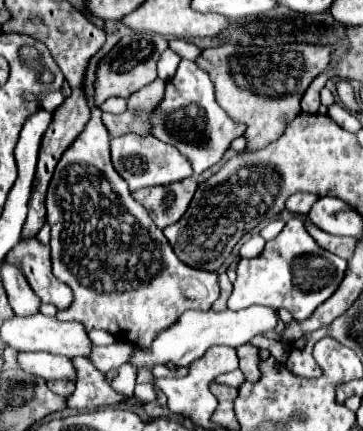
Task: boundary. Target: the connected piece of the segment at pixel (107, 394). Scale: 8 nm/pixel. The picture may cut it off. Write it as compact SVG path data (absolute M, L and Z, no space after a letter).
M75 357L72 359L77 370L77 387L67 397L67 407L81 409L81 411L93 411L99 407L109 407L121 403L125 397L115 393L111 385L105 381L103 373L97 371L89 359Z

